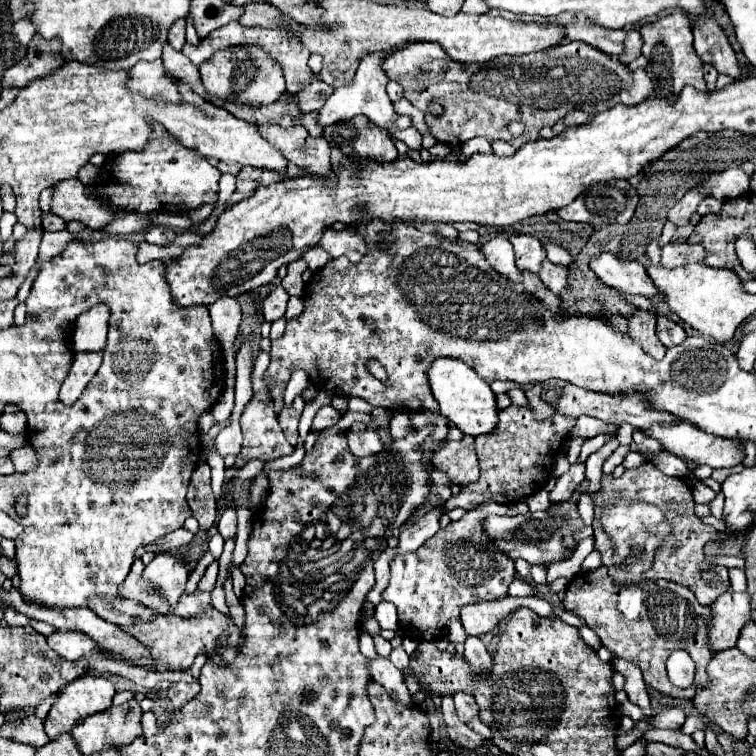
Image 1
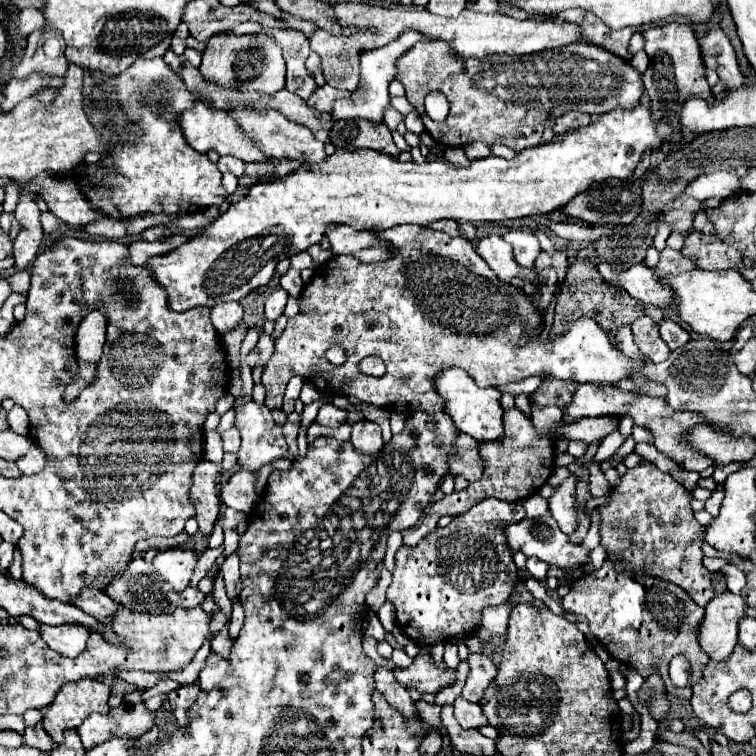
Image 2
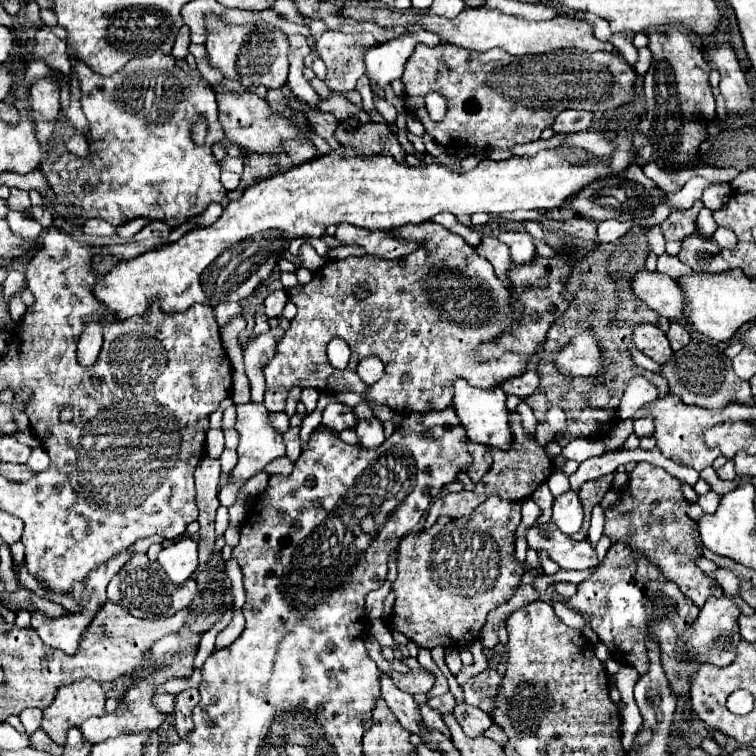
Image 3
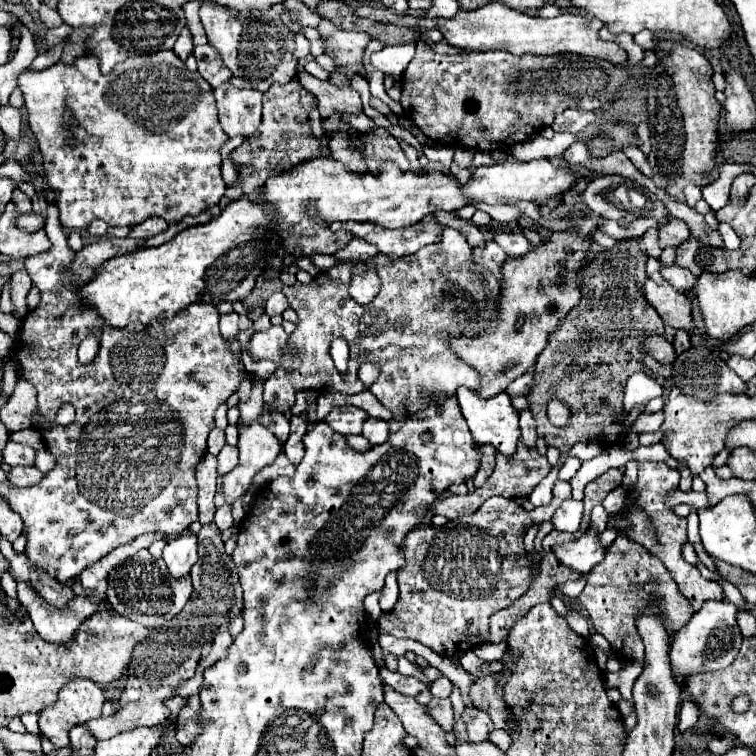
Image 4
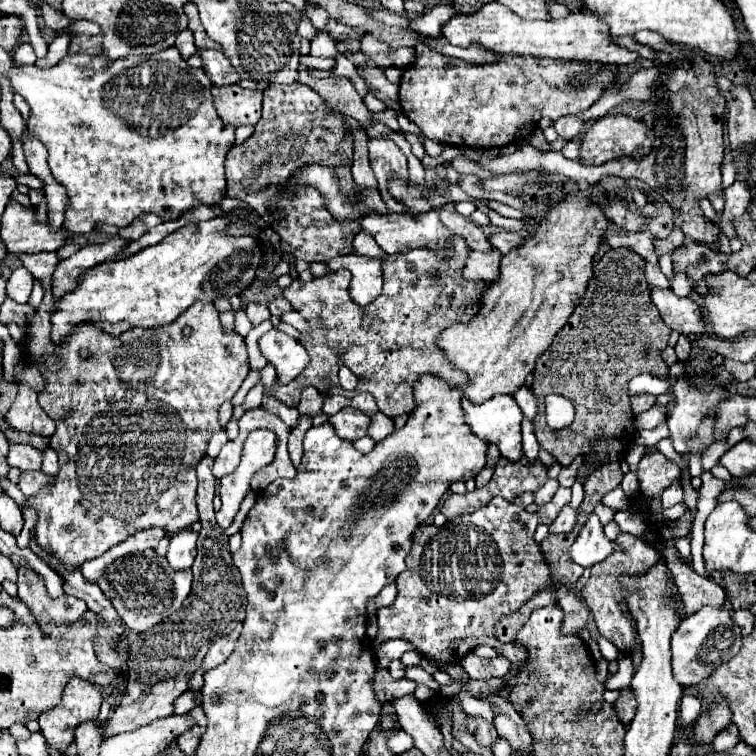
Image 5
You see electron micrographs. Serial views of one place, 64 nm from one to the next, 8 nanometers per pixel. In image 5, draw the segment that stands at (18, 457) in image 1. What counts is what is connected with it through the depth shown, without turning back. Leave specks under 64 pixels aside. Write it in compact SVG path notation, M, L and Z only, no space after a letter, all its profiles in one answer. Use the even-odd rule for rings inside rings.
M48 448L48 450L44 452L42 472L48 474L48 476L56 476L56 472L58 472L58 454L56 454L52 448Z

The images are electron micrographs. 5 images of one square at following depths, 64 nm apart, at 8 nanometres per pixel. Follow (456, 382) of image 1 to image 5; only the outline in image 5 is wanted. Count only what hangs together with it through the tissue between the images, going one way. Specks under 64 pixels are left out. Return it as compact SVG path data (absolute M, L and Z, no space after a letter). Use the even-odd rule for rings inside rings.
M494 396L484 404L462 400L466 422L478 438L498 446L504 458L518 462L522 458L520 424L524 414L512 396Z

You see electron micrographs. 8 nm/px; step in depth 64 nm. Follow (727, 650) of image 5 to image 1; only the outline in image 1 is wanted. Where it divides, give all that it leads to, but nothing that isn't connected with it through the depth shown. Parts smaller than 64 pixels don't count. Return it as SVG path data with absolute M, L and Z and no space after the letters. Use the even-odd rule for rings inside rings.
M724 592L712 602L712 622L708 626L708 648L724 652L736 646L736 638L750 618L748 592Z

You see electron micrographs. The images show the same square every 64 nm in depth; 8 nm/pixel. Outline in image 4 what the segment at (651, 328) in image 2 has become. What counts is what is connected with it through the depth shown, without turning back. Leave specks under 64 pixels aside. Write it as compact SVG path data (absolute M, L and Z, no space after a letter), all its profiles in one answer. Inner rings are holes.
M650 336L644 344L644 350L652 356L652 358L656 358L660 364L670 364L670 362L674 362L677 358L676 352L674 352L674 346L664 338L664 336Z

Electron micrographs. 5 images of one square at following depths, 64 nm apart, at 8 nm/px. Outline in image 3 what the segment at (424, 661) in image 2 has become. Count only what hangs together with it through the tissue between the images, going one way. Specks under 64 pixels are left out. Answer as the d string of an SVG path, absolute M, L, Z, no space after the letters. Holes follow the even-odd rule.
M388 670L386 676L392 676L392 682L408 692L408 694L418 694L418 692L430 692L432 684L434 684L434 676L428 672L428 670L410 670L408 674L400 674L396 670Z

